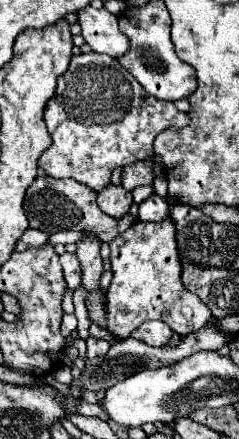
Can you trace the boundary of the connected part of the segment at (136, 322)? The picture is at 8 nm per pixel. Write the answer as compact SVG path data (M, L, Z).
M136 220L126 232L110 242L112 282L106 290L106 322L108 330L118 338L128 338L146 320L160 320L176 334L186 336L202 328L210 318L210 310L202 300L184 290L180 282L180 258L176 252L172 220L142 222Z

